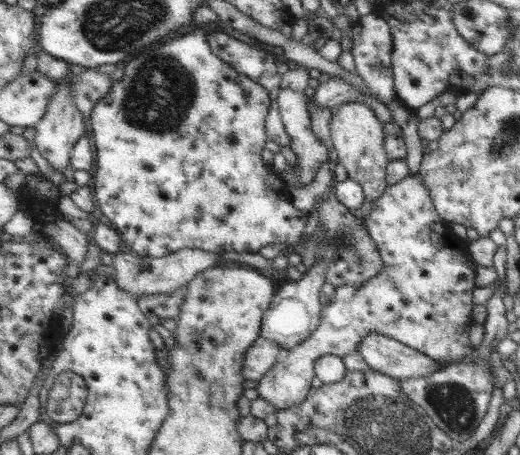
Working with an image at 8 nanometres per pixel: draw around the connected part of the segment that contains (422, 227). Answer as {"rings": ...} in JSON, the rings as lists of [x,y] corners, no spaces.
{"rings":[[[409,175],[397,185],[390,185],[379,199],[376,199],[374,210],[366,215],[365,224],[368,232],[377,246],[384,261],[384,268],[374,278],[369,278],[360,286],[342,285],[335,287],[335,293],[331,302],[324,308],[324,321],[313,332],[313,335],[297,347],[284,351],[273,370],[261,378],[257,391],[258,397],[269,401],[275,409],[283,410],[300,405],[308,398],[313,379],[316,375],[317,359],[321,356],[332,354],[345,357],[352,353],[358,353],[361,341],[369,334],[376,331],[387,335],[408,347],[415,348],[417,352],[423,352],[431,360],[443,360],[443,362],[457,362],[461,356],[472,354],[467,339],[467,321],[471,313],[471,291],[476,287],[473,284],[475,269],[469,269],[467,262],[469,242],[459,239],[451,232],[439,217],[437,211],[433,211],[430,195],[420,177]]]}

